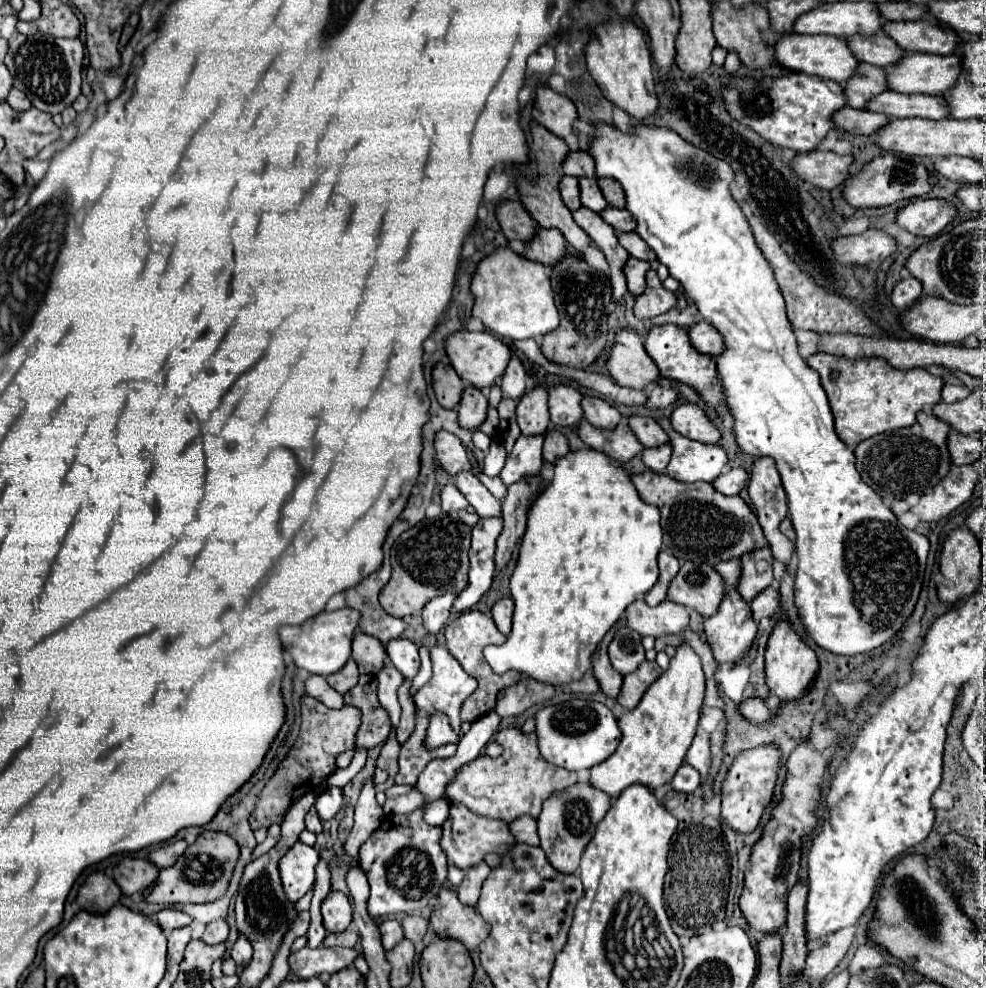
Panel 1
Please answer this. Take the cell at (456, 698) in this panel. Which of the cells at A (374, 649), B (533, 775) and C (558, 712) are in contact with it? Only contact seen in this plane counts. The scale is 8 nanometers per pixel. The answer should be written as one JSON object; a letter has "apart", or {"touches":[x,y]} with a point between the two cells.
{"A":"apart","B":"apart","C":"apart"}

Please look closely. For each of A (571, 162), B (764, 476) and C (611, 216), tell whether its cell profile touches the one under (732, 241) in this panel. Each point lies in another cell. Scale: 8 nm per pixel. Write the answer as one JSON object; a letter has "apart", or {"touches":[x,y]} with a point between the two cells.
{"A":{"touches":[594,161]},"B":{"touches":[780,478]},"C":{"touches":[633,216]}}

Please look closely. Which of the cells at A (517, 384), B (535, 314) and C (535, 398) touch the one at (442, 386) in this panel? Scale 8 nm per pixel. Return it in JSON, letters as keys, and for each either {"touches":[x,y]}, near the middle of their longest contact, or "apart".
{"A":"apart","B":"apart","C":"apart"}

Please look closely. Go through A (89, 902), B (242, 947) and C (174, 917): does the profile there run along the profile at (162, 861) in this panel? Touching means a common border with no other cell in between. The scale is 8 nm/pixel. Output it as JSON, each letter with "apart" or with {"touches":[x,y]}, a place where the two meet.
{"A":"apart","B":"apart","C":"apart"}

